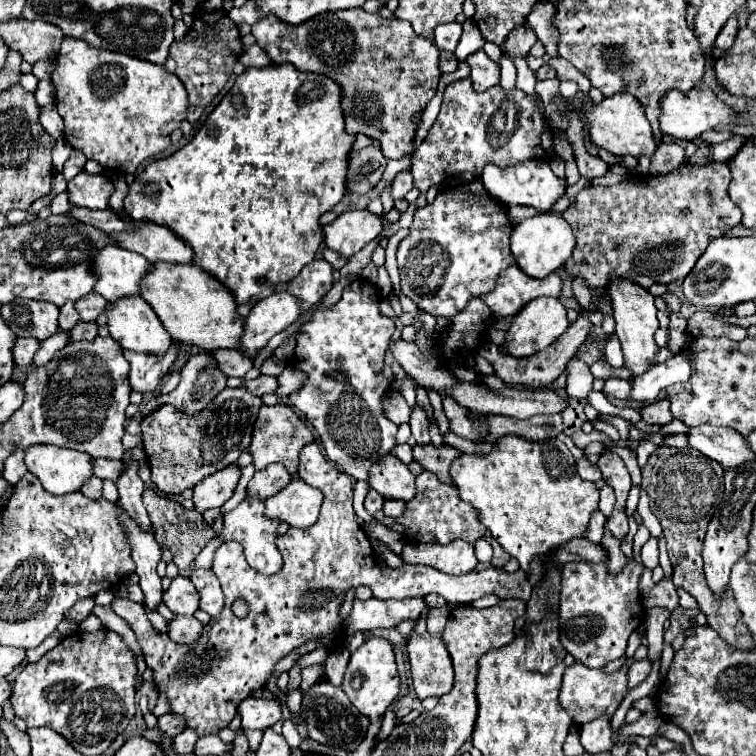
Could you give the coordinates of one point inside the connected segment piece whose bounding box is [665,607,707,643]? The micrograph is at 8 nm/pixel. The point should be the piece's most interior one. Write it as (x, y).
(681, 618)

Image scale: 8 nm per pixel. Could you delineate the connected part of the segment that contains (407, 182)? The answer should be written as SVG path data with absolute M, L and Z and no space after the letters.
M405 169L405 171L397 173L397 177L395 177L395 181L393 181L393 185L391 185L391 197L393 197L395 201L405 199L405 195L411 191L411 187L413 187L411 173L409 173L409 169Z

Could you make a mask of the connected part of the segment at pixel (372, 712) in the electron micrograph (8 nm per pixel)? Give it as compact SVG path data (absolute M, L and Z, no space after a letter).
M371 637L365 641L349 659L345 679L343 679L343 691L351 699L351 703L367 717L371 717L369 725L369 739L373 739L381 727L381 717L387 711L387 707L393 703L393 699L399 695L401 689L401 677L395 663L393 645L383 637Z

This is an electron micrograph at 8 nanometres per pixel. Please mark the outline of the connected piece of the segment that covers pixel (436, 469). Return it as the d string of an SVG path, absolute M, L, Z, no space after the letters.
M415 445L413 447L413 457L415 461L419 461L427 471L433 471L439 481L443 483L453 483L451 481L451 473L449 473L449 467L451 463L461 455L461 451L457 451L455 447L451 445L443 445L443 447L433 447L433 445Z

